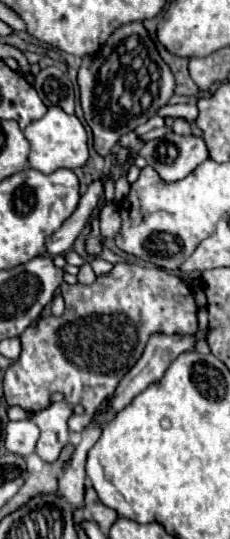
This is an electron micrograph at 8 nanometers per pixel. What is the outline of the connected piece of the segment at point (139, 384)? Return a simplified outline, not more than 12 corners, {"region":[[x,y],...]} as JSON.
{"region":[[153,334],[141,360],[113,392],[111,410],[127,406],[165,374],[179,354],[195,348],[195,336]]}

